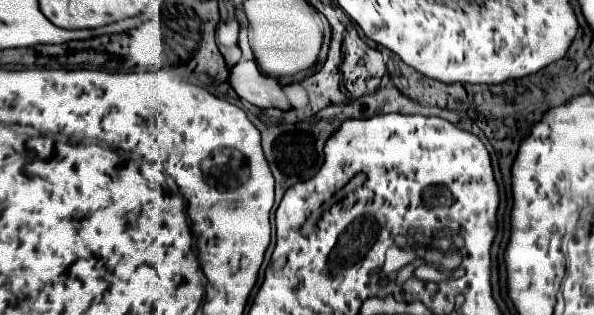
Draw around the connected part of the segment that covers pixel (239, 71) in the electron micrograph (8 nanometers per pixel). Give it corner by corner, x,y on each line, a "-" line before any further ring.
250,60
238,62
230,72
230,84
238,92
238,96
242,96
244,100
248,100
258,108
280,108
280,110
292,108
278,80
262,74
256,62

